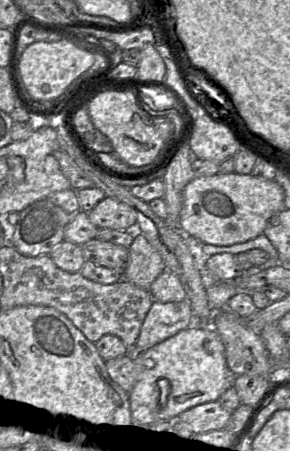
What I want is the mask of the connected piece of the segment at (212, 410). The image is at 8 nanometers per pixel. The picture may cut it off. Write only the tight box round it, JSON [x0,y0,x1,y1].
[176,401,233,435]

